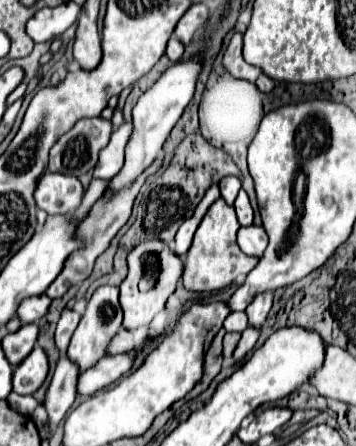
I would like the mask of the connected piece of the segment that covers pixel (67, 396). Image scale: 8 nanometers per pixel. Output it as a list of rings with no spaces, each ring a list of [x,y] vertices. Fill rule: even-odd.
[[[60,356],[56,362],[52,382],[46,392],[46,400],[44,400],[50,422],[54,424],[62,422],[66,412],[74,404],[76,380],[78,380],[78,364],[72,362],[68,356]]]

